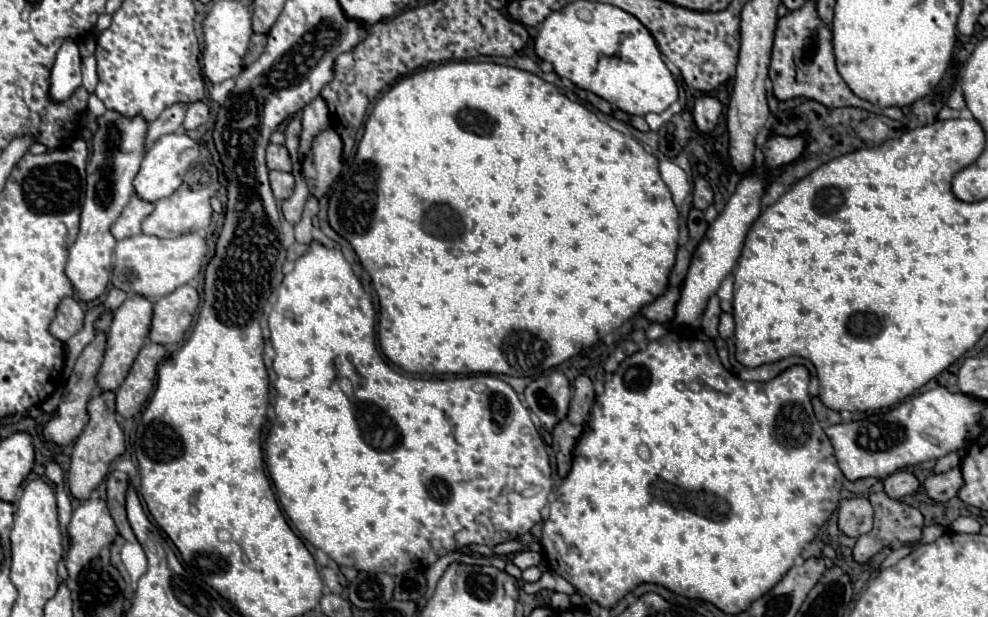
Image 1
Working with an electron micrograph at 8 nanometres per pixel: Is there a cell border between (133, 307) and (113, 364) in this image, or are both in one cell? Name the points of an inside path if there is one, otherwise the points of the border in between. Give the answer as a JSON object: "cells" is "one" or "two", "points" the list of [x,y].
{"cells":"one","points":[[114,337]]}

